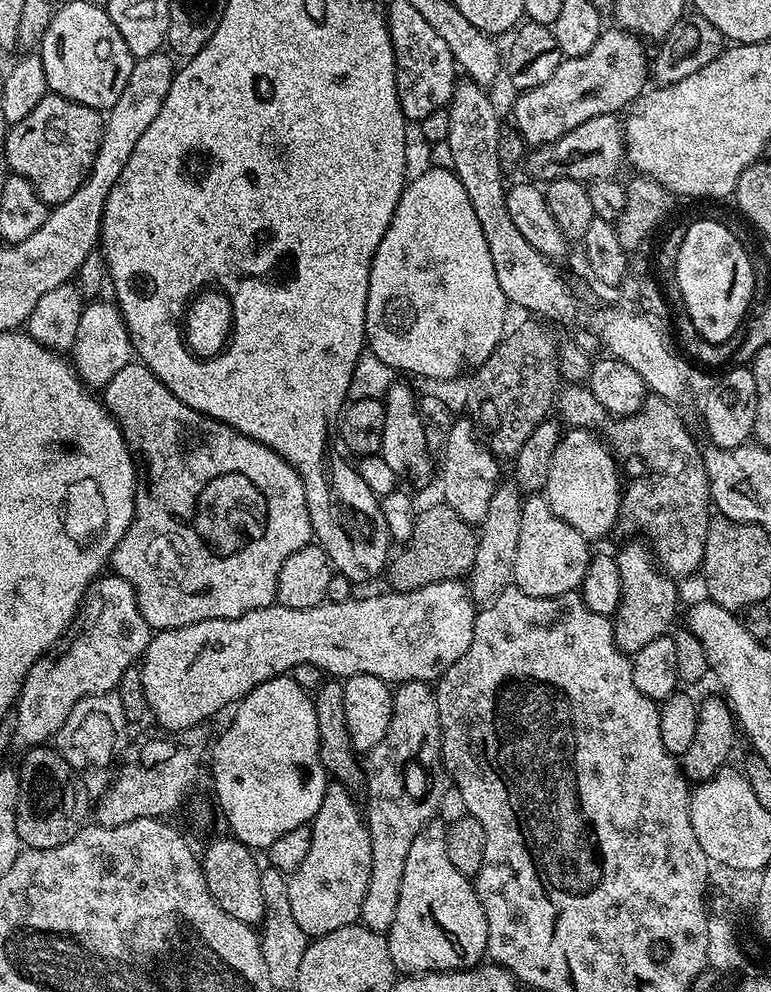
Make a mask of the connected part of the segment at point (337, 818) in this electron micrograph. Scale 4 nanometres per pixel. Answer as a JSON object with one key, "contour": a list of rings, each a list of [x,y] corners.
{"contour":[[[335,782],[325,787],[322,806],[310,821],[310,850],[302,866],[287,877],[294,922],[310,938],[325,936],[360,919],[362,898],[366,898],[370,882],[371,844],[365,813],[352,796],[349,789]]]}

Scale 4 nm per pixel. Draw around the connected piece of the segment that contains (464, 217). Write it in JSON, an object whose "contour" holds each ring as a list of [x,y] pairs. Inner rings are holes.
{"contour":[[[448,166],[428,168],[421,176],[413,180],[411,177],[404,185],[394,218],[372,259],[364,323],[367,347],[401,373],[452,380],[463,368],[475,370],[490,358],[506,335],[504,319],[508,311],[508,299],[502,294],[502,286],[498,286],[490,246],[486,246],[486,234],[482,234],[478,214],[470,206],[466,186],[462,186]]]}

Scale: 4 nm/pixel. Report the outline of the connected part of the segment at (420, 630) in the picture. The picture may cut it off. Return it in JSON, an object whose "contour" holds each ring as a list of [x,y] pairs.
{"contour":[[[459,579],[434,582],[433,585],[422,586],[413,592],[395,592],[393,590],[386,591],[385,596],[364,596],[353,598],[346,602],[325,602],[307,608],[306,610],[294,610],[287,608],[281,604],[273,602],[269,608],[259,608],[258,610],[250,610],[246,614],[242,614],[237,620],[207,620],[206,622],[194,622],[190,626],[182,626],[181,628],[166,628],[157,631],[155,635],[148,641],[148,648],[142,657],[142,663],[139,665],[140,677],[142,678],[142,686],[146,692],[146,702],[151,719],[156,719],[164,728],[169,728],[169,733],[179,734],[203,725],[203,720],[211,718],[215,712],[220,712],[224,707],[235,705],[237,701],[253,692],[258,686],[262,686],[262,682],[273,680],[275,676],[282,676],[291,673],[292,669],[300,664],[313,664],[322,669],[322,671],[332,678],[347,678],[350,676],[373,676],[385,682],[403,682],[406,680],[423,680],[425,682],[435,682],[446,670],[450,670],[450,666],[454,666],[454,662],[458,662],[458,658],[462,658],[462,654],[466,654],[466,650],[472,641],[474,634],[474,622],[478,611],[477,605],[472,603],[472,596],[468,593],[467,587]]]}

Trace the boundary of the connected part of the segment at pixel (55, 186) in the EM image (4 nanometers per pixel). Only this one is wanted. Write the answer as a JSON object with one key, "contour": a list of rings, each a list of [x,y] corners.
{"contour":[[[49,94],[34,106],[34,110],[22,122],[8,129],[6,146],[2,149],[13,173],[26,178],[34,186],[38,198],[49,206],[66,202],[83,186],[98,146],[102,142],[105,117],[90,106],[82,106],[55,94]]]}

